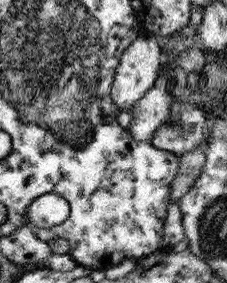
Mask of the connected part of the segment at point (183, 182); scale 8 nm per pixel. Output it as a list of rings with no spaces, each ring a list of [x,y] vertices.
[[[207,138],[197,149],[193,149],[191,153],[187,153],[180,157],[179,170],[177,170],[177,178],[171,183],[170,203],[179,200],[182,195],[185,195],[195,180],[201,176],[203,168],[206,164],[205,150],[207,150]]]

